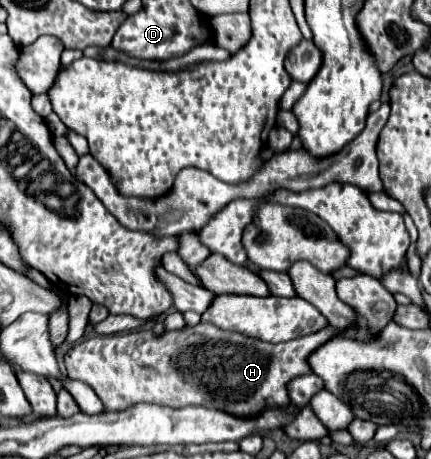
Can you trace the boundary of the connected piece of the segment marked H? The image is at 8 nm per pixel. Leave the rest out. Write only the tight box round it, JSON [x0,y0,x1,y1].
[65,322,335,414]

